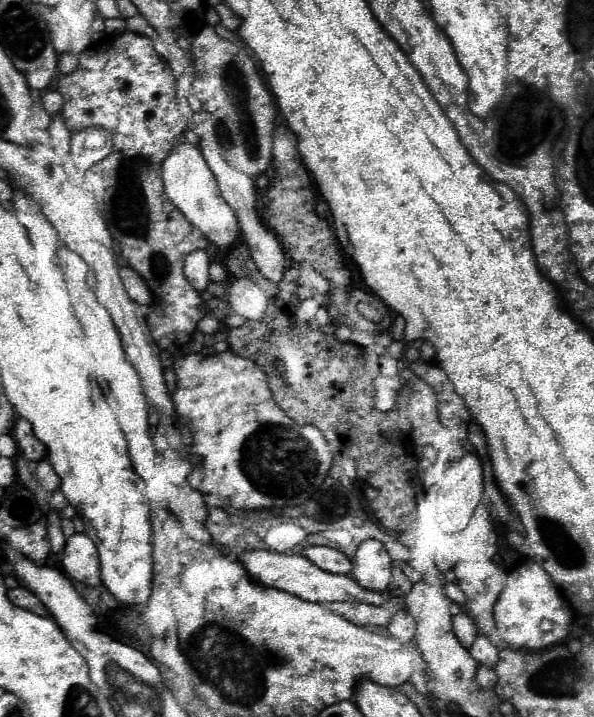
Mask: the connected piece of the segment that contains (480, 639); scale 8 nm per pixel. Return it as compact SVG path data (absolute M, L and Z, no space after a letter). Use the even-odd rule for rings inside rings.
M478 635L476 641L470 647L470 655L480 663L480 665L488 665L494 667L498 663L498 647L484 635Z

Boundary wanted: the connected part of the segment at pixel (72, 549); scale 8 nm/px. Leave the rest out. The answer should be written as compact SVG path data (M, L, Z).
M74 533L66 539L62 549L62 567L72 581L80 581L84 585L100 583L98 551L92 539L84 533Z

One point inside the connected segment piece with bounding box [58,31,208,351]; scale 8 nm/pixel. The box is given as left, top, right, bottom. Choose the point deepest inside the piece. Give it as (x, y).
(122, 85)

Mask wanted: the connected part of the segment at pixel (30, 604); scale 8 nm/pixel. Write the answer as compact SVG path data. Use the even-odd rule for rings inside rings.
M16 587L16 589L10 589L8 591L8 599L14 603L14 605L18 605L18 607L22 607L22 609L28 609L28 611L32 611L32 613L38 613L38 615L48 615L48 609L46 609L46 605L40 601L40 597L38 595L34 595L30 589L26 589L26 587Z

